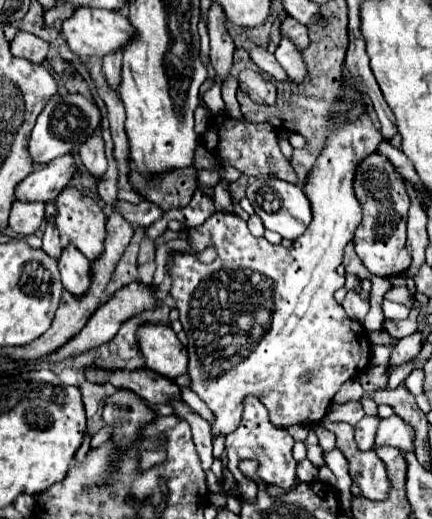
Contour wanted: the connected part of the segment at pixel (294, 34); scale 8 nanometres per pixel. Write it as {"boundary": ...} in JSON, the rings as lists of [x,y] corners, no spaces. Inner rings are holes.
{"boundary":[[[285,18],[281,22],[281,36],[289,38],[299,50],[303,50],[305,46],[309,46],[309,36],[307,36],[307,28],[303,24],[299,24],[295,18]]]}

